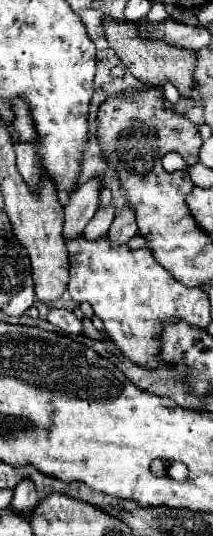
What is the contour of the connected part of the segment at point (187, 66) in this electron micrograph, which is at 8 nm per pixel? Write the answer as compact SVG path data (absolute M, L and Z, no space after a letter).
M105 21L107 41L115 49L121 63L133 73L135 79L139 79L141 83L145 83L149 87L163 87L165 83L173 83L181 97L185 97L185 99L191 97L191 89L195 85L193 73L195 73L195 65L197 65L197 53L187 51L187 49L169 47L167 43L161 43L161 41L151 41L151 39L141 41L137 37L137 25L139 23L129 23L129 21L121 21L121 23Z

